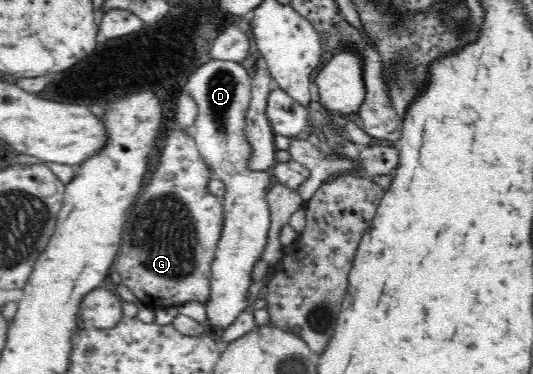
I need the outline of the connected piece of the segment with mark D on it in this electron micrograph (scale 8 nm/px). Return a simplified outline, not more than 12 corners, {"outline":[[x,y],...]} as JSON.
{"outline":[[240,62],[190,76],[198,151],[226,186],[207,321],[250,303],[271,224],[272,172],[254,173]]}

